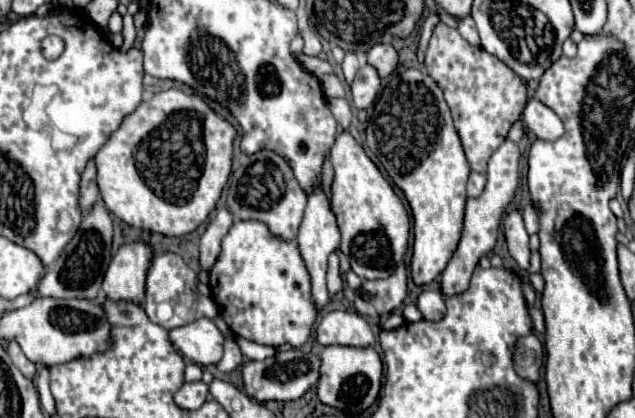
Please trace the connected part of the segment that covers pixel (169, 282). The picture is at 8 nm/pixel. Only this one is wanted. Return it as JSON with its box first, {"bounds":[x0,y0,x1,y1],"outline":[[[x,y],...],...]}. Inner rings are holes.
{"bounds":[144,252,198,330],"outline":[[[160,252],[154,256],[154,264],[150,266],[148,278],[146,278],[146,300],[144,310],[150,320],[164,326],[166,330],[184,326],[196,318],[196,298],[198,298],[198,278],[188,268],[188,264],[172,252]],[[160,310],[166,310],[164,314]]]}

